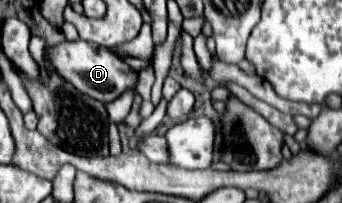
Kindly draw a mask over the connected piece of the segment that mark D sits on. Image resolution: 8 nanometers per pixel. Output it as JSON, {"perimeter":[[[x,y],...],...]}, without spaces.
{"perimeter":[[[64,40],[56,46],[50,46],[50,50],[46,50],[46,56],[50,58],[48,62],[54,66],[54,72],[60,78],[64,78],[74,88],[78,88],[78,92],[88,94],[90,98],[96,98],[104,104],[118,98],[124,90],[132,88],[138,78],[136,72],[110,48],[104,48],[100,44],[86,42],[86,40],[74,40],[74,42]]]}

